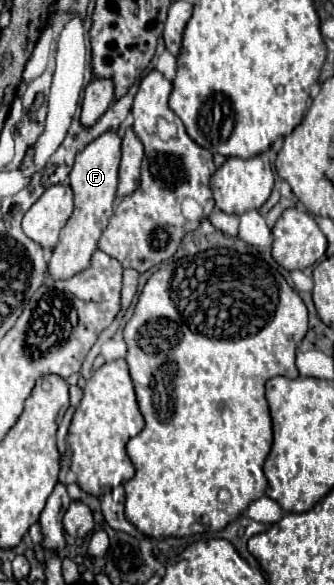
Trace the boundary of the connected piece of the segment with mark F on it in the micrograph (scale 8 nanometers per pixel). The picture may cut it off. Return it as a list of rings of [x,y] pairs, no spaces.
[[[103,133],[75,157],[75,165],[69,175],[71,189],[75,193],[75,209],[67,225],[59,233],[59,243],[51,251],[51,259],[47,263],[47,275],[51,279],[69,279],[79,271],[91,267],[91,255],[97,251],[99,237],[113,215],[119,159],[121,137],[117,133]]]

